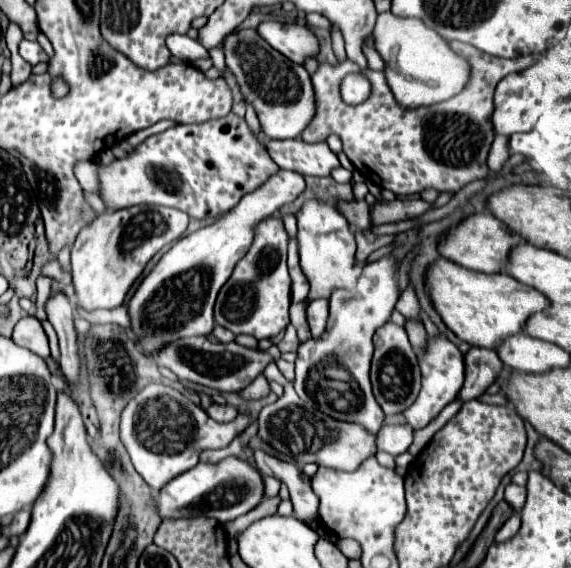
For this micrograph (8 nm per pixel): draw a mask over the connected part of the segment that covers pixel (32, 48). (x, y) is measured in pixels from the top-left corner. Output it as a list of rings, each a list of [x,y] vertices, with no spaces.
[[[26,38],[20,42],[20,56],[22,56],[26,62],[30,62],[32,66],[36,66],[38,62],[48,60],[46,52],[42,50],[42,46],[40,46],[36,40],[26,40]]]

